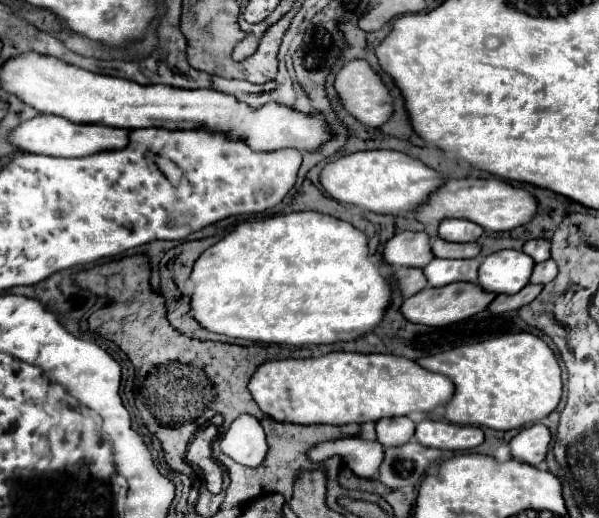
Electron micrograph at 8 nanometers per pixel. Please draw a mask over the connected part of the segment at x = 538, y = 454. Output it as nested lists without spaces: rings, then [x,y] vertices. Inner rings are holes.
[[[537,423],[529,429],[523,429],[509,443],[509,447],[511,447],[511,453],[515,459],[525,461],[529,465],[539,465],[545,461],[549,443],[551,443],[551,431],[543,423]]]

